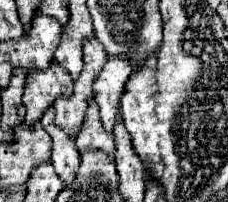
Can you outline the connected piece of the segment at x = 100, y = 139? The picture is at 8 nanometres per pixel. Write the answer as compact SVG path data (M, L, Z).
M95 101L89 103L87 113L85 113L85 121L77 133L77 149L83 151L87 147L95 147L101 151L107 151L109 155L113 155L115 147L113 147L113 135L103 129L103 123L99 119L99 107Z

